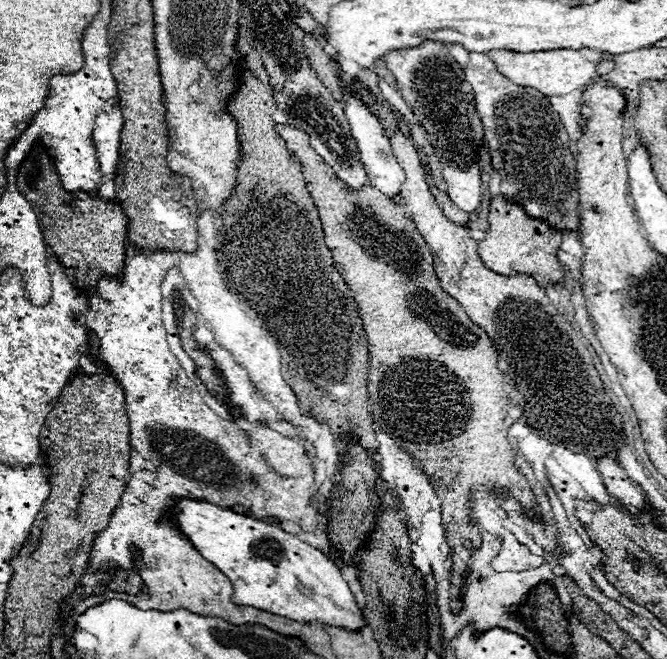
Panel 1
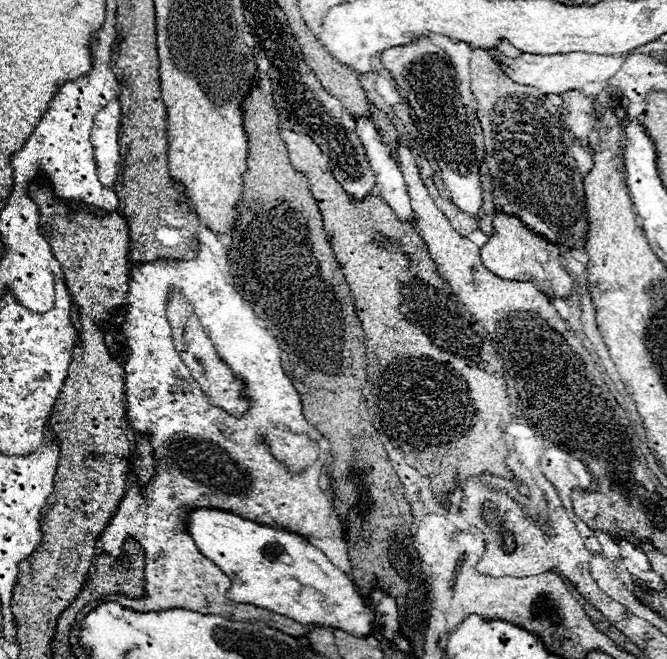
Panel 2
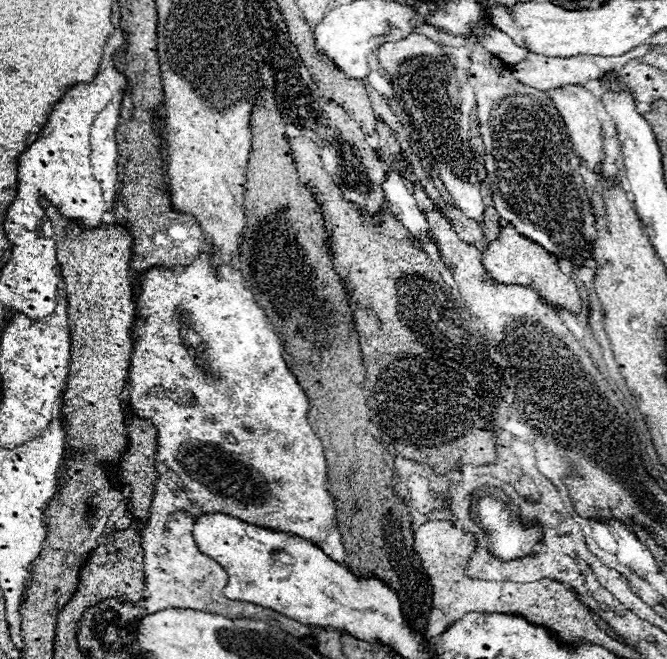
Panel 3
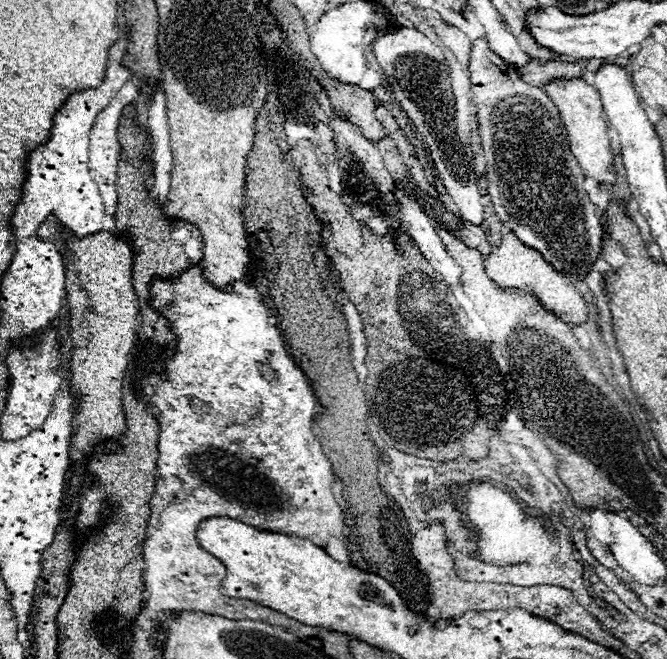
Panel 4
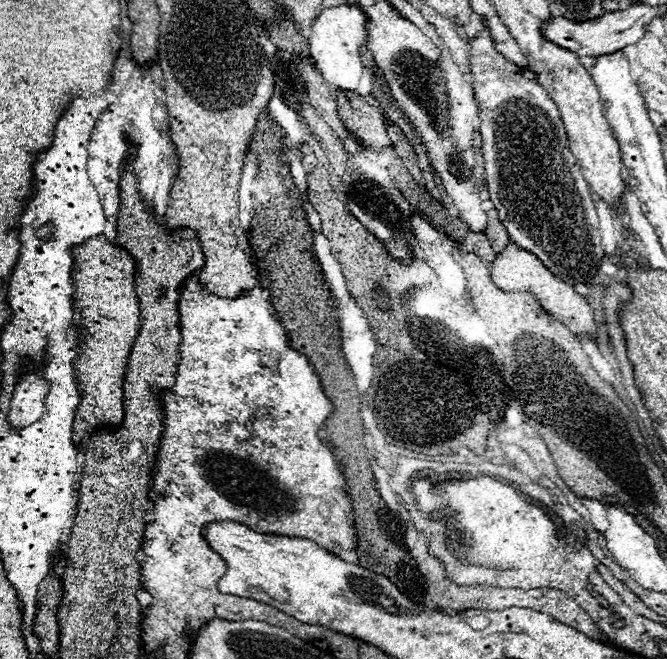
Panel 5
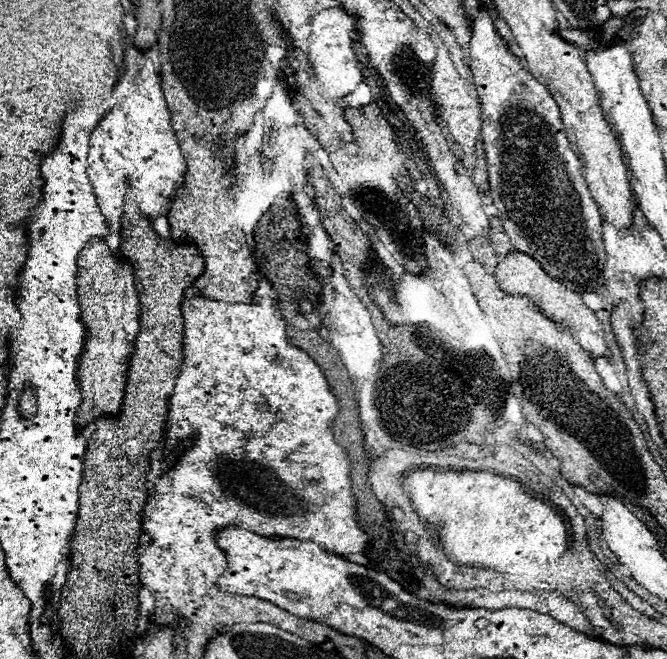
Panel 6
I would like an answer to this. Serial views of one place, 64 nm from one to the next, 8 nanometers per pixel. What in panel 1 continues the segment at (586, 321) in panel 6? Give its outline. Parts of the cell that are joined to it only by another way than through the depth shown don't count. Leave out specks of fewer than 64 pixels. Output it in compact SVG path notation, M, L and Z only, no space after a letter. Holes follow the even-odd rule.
M494 196L488 212L488 228L484 240L478 242L478 254L486 268L498 274L530 274L538 284L558 282L564 278L560 262L556 260L556 250L560 246L562 232L550 228L544 220L530 218L524 208L516 202L506 202L504 196Z

